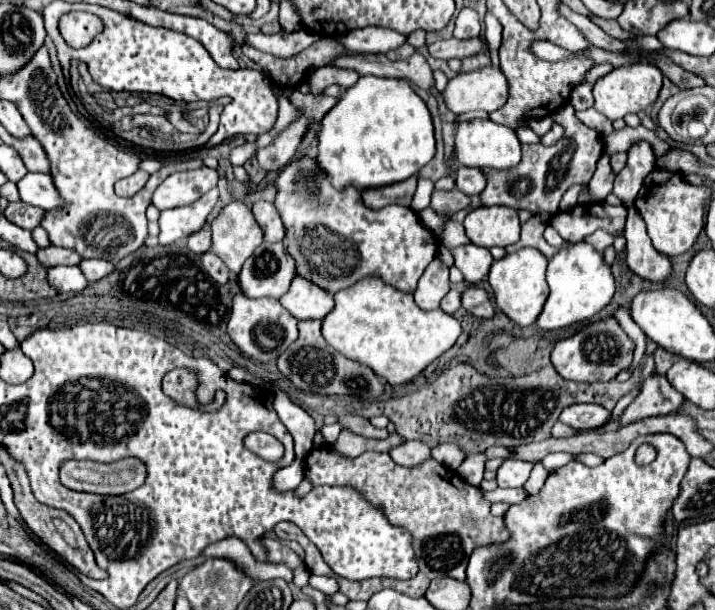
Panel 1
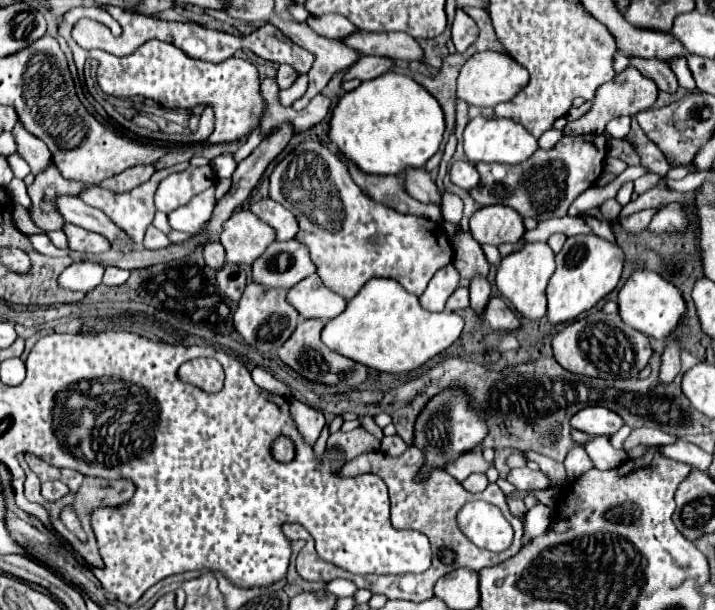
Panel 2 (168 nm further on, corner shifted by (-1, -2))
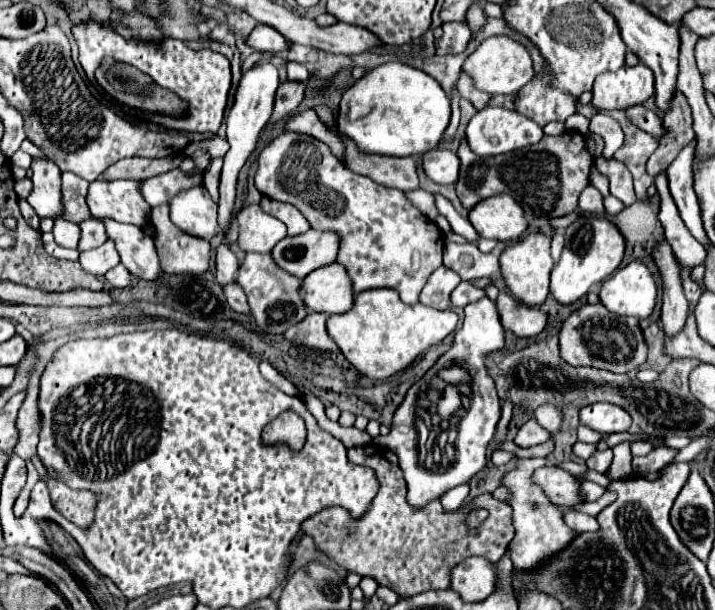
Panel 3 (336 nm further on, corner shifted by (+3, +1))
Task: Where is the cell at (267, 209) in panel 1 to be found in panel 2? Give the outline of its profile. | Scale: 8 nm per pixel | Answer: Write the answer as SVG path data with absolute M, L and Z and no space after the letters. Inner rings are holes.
M260 199L260 201L252 203L250 209L256 217L260 217L270 227L274 227L278 241L288 241L296 235L296 231L298 231L296 217L290 211L286 211L280 203L276 203L272 199Z

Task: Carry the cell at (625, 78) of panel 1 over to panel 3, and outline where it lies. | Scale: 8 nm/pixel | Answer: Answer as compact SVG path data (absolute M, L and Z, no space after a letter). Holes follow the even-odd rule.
M622 66L616 72L604 72L594 82L592 106L598 110L614 110L636 106L654 96L654 74L648 66Z

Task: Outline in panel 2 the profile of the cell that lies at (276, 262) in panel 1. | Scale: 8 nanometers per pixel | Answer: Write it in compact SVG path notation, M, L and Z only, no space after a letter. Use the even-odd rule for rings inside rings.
M274 241L252 263L252 281L266 289L290 289L312 273L308 249L296 241Z

